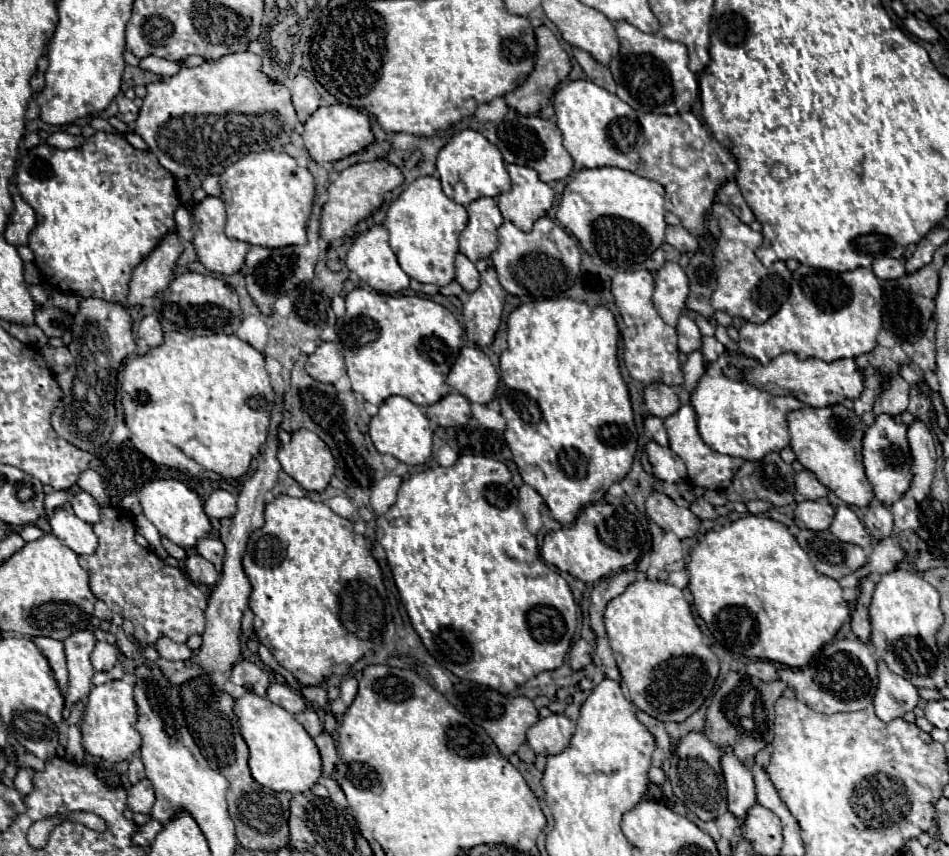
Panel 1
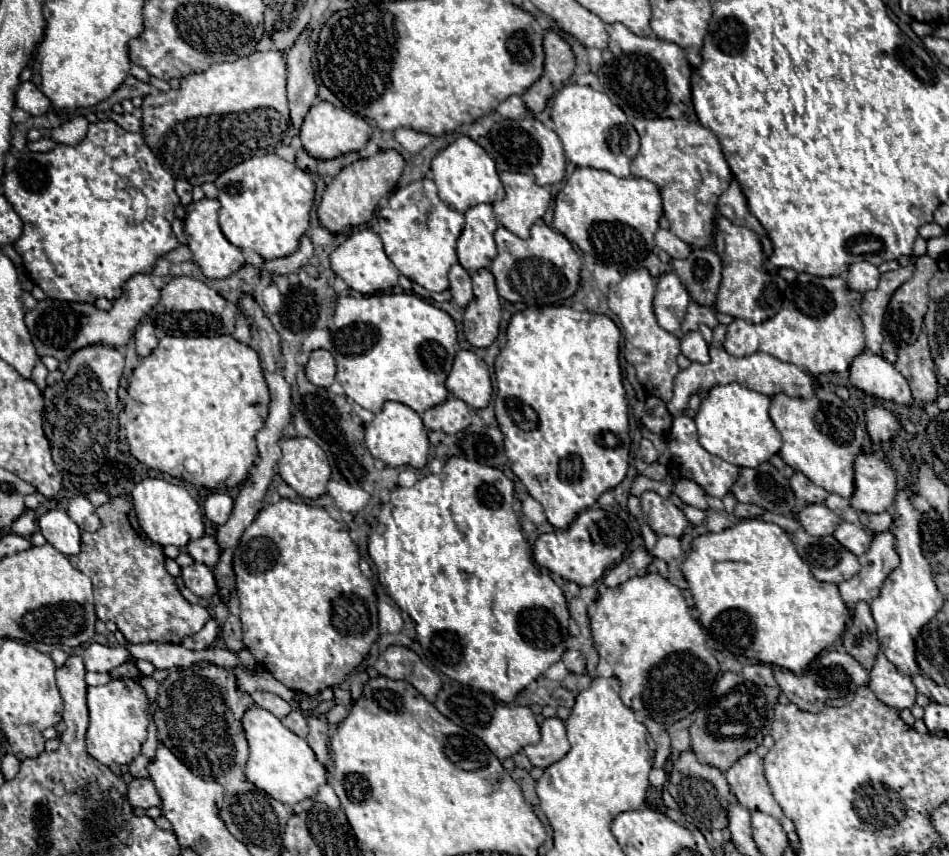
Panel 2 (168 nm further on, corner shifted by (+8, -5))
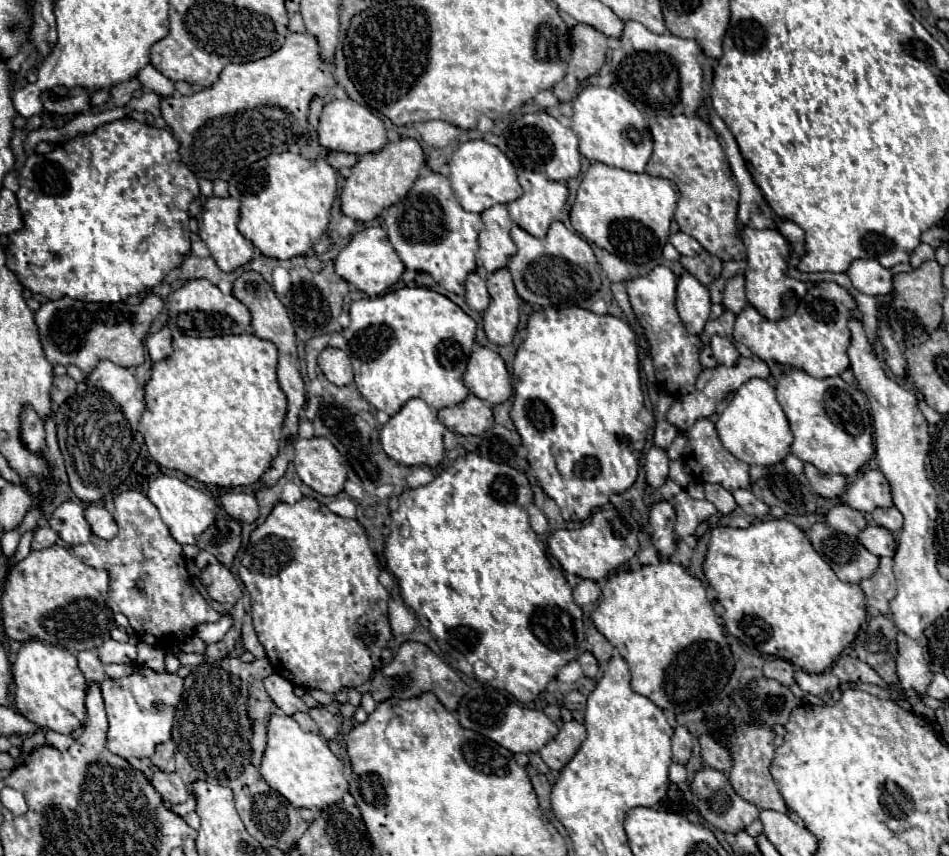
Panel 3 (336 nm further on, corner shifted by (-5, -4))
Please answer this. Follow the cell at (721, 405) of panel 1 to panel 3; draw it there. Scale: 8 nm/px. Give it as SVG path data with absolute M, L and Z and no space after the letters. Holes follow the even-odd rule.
M749 379L743 383L735 391L727 409L719 415L715 427L723 447L749 465L775 465L787 457L793 443L789 421L775 399L775 387L767 379Z

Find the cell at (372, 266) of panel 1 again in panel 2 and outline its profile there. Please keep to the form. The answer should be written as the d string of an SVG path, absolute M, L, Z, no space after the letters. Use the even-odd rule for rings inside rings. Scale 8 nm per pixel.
M372 230L354 232L344 244L340 244L330 254L330 264L332 264L332 270L336 272L336 276L340 276L352 290L356 290L360 294L386 292L398 284L398 276L400 276L396 266L386 256L380 236L374 234Z

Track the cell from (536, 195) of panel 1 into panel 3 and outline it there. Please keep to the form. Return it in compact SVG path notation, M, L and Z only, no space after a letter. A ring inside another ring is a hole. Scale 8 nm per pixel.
M521 171L519 183L523 195L507 205L509 215L533 237L545 237L549 225L561 217L569 191L563 183L551 181L537 171Z

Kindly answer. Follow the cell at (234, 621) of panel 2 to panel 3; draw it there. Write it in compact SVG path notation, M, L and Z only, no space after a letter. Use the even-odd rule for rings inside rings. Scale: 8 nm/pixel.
M245 615L243 617L243 645L249 653L253 653L257 659L265 657L265 649L263 645L259 643L255 631L253 631L253 623L251 623L251 615Z

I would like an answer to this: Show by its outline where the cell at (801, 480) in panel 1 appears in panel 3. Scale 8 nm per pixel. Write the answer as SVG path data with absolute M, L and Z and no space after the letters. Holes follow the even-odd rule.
M805 463L805 475L807 475L811 487L815 489L815 493L823 495L825 499L839 499L839 495L847 487L847 477L845 475L827 475L827 473L821 473L811 463Z

